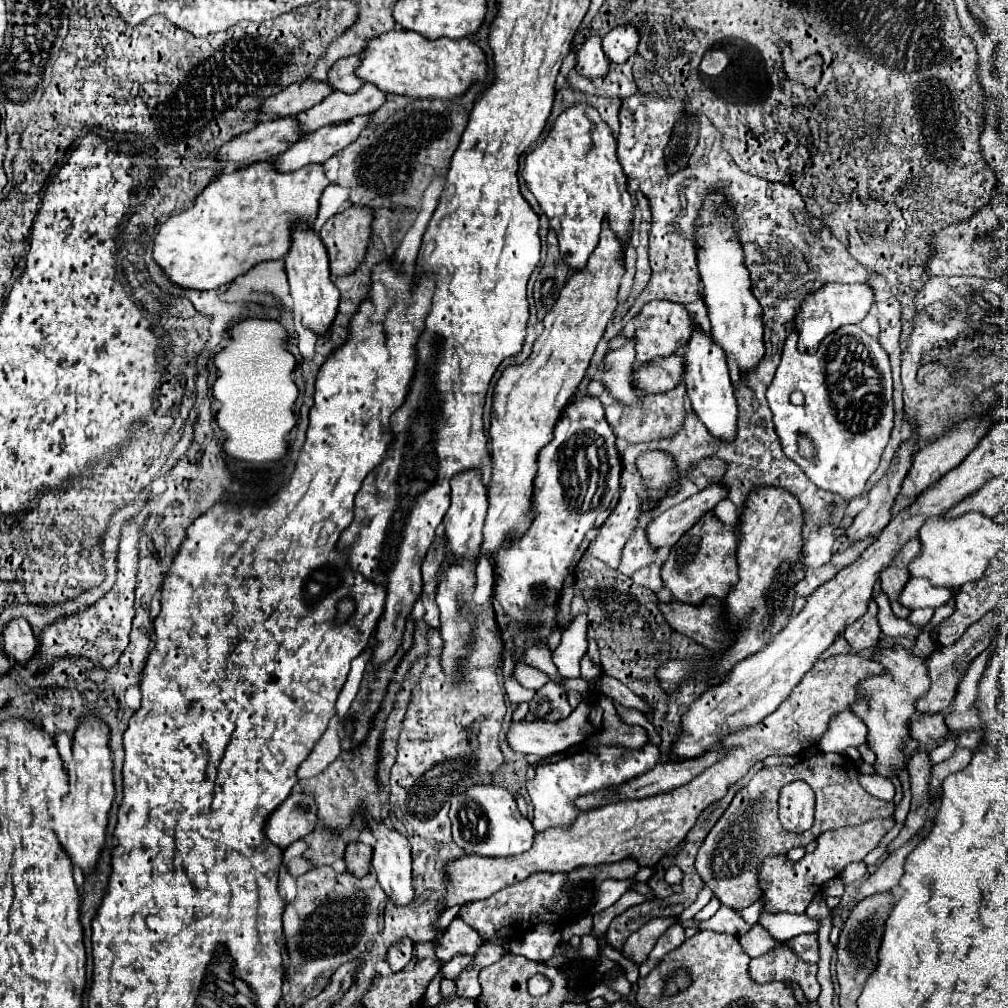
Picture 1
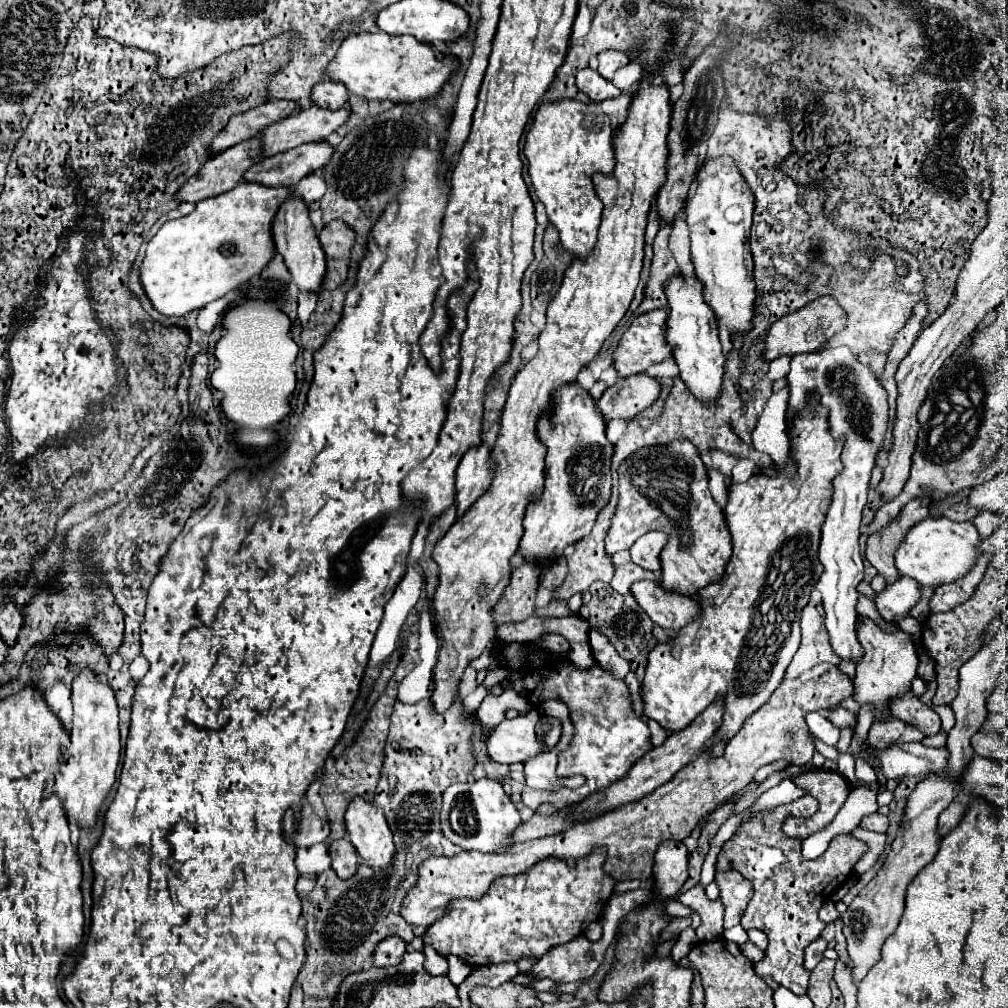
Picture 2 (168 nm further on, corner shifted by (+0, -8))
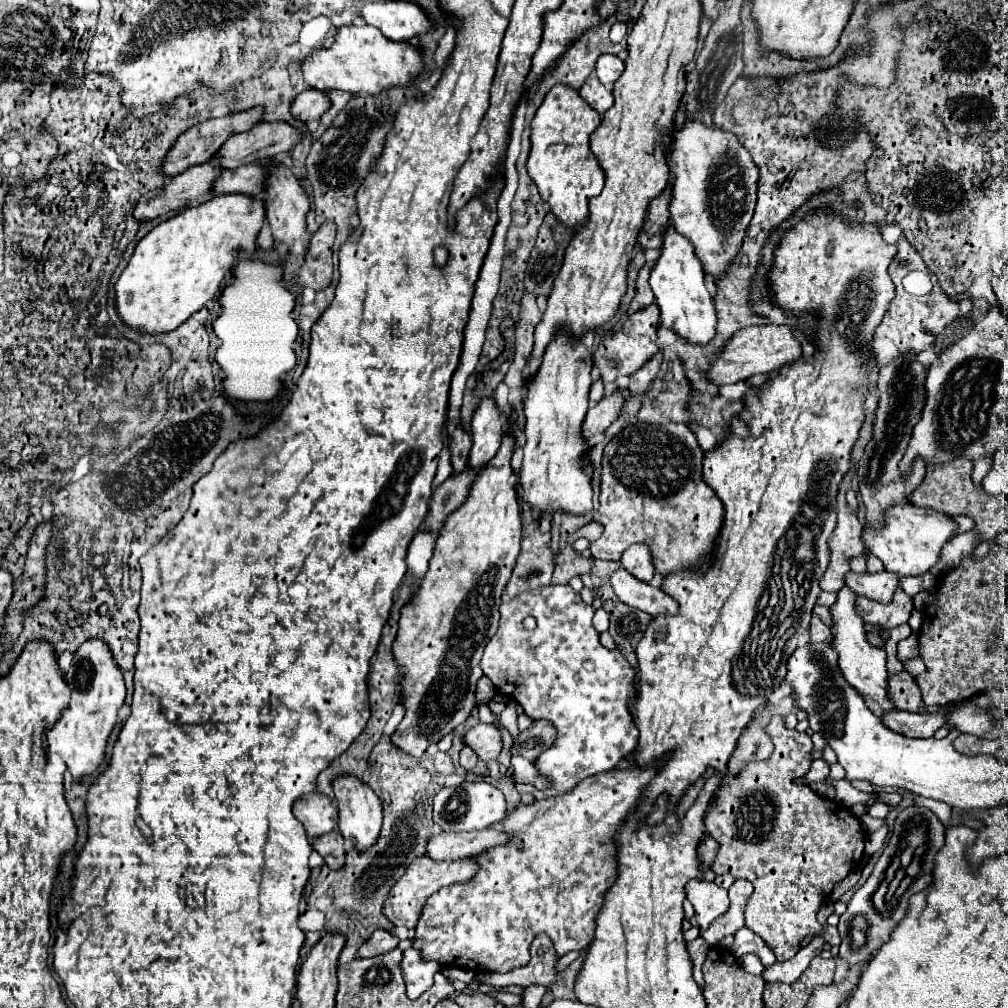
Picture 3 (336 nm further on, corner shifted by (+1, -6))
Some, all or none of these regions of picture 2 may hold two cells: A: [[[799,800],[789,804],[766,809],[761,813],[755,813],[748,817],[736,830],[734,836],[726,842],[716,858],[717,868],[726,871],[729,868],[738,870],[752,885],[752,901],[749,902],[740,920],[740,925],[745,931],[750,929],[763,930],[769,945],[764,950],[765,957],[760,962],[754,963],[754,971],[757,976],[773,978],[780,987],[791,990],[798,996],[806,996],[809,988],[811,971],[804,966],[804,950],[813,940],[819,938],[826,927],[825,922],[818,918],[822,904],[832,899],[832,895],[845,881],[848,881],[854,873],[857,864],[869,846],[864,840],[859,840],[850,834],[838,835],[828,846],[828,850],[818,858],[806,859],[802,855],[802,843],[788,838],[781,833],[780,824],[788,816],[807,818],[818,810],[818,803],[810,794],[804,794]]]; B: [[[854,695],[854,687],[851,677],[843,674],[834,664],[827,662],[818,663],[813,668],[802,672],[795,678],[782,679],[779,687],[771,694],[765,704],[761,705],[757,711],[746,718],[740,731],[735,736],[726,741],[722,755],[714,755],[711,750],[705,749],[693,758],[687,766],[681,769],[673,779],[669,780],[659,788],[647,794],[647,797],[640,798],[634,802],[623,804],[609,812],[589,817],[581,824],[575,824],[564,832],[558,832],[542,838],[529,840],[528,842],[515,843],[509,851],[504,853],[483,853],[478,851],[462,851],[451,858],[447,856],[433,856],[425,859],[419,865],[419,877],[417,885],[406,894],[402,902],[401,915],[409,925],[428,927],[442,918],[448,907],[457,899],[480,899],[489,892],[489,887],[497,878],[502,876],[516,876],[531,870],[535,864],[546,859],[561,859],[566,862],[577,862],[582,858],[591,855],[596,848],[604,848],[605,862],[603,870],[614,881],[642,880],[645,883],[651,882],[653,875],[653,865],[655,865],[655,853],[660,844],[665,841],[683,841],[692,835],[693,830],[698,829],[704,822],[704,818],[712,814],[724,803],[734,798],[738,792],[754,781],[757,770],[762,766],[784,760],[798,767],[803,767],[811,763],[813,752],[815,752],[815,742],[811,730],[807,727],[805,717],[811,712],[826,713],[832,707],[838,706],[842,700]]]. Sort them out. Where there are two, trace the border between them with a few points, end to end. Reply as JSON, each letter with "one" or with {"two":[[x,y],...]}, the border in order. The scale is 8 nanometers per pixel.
{"A":"one","B":"one"}

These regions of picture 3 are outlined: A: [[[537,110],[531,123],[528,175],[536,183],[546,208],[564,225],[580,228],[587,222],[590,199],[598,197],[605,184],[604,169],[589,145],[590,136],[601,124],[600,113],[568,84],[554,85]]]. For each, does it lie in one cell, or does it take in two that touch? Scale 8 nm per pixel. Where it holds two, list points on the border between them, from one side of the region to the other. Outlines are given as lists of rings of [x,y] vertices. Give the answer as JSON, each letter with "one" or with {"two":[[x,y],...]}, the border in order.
{"A":"one"}

